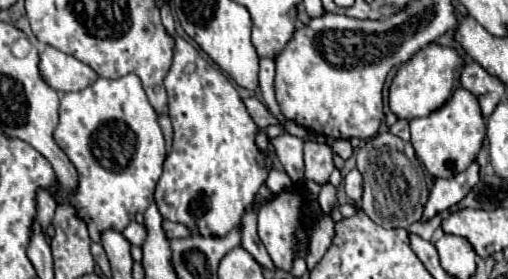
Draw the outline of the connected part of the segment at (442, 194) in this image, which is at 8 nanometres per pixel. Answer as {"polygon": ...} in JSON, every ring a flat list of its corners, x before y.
{"polygon":[[476,162,466,172,460,172,458,176,454,176,450,180,436,180,434,188,430,190,428,202,424,206,422,222,428,222,438,212,450,210,452,206,456,206,478,184,478,180,480,180,480,174,478,174]]}

